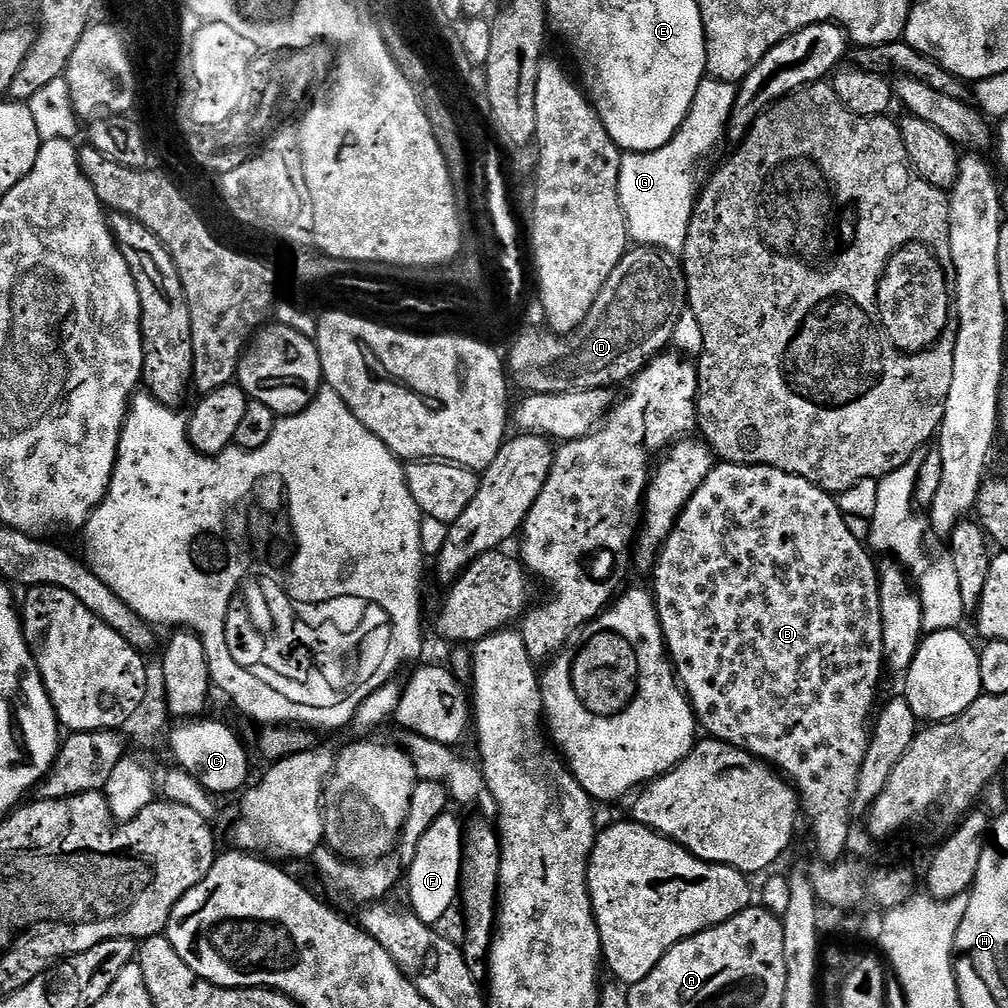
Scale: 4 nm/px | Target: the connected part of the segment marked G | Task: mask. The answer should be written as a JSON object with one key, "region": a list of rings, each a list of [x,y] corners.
{"region":[[[705,78],[698,86],[698,94],[694,94],[694,102],[682,122],[682,126],[674,134],[666,146],[653,152],[633,152],[625,155],[620,161],[620,205],[628,223],[631,239],[637,245],[659,248],[673,254],[683,253],[688,223],[692,217],[692,206],[698,195],[698,184],[692,177],[696,163],[719,142],[725,135],[728,119],[732,117],[732,107],[736,101],[737,85],[727,84],[721,80]]]}

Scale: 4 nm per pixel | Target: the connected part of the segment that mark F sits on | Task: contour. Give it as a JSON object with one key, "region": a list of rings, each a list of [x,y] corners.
{"region":[[[450,812],[438,817],[431,828],[426,830],[418,850],[406,868],[405,885],[408,884],[409,907],[420,921],[437,925],[455,905],[459,895],[461,854],[463,852],[463,827]]]}

